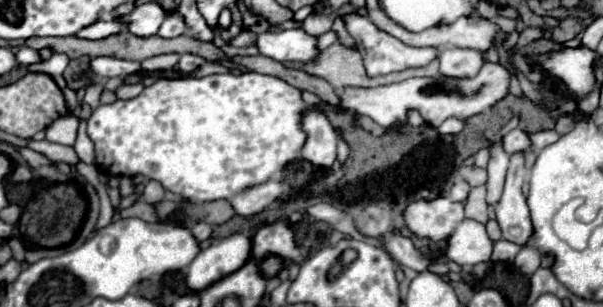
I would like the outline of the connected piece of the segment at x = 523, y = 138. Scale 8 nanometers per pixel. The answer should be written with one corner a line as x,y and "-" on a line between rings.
513,129
511,133
505,133
503,137
503,149
513,155
513,153
527,153
533,147
529,135
521,129

